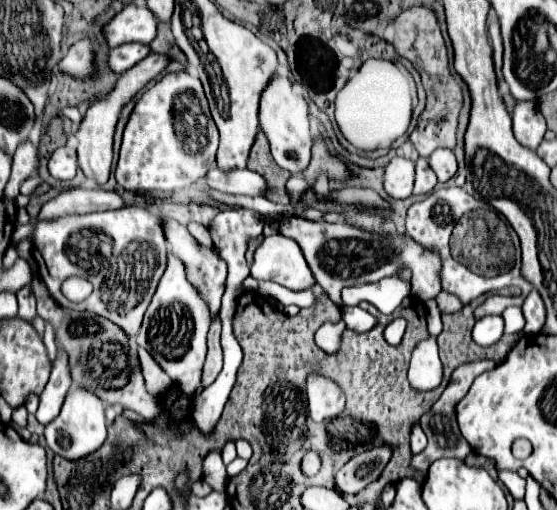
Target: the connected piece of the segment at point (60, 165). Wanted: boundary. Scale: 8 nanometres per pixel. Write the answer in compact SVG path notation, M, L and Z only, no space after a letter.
M59 147L55 149L55 153L49 159L49 173L55 179L67 181L73 179L77 171L77 153L73 147Z

